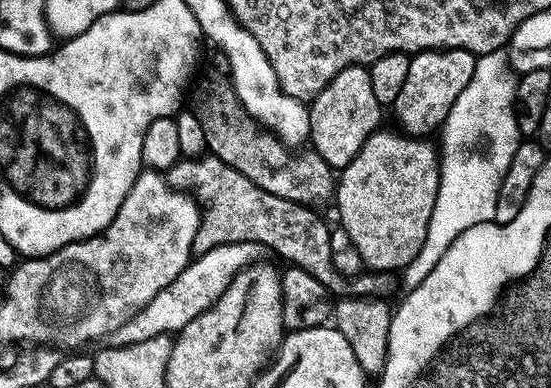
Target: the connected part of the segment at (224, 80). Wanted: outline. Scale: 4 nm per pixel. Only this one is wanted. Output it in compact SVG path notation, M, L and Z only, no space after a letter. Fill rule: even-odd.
M212 67L209 71L202 71L195 76L190 87L190 96L192 95L190 109L194 113L194 117L198 117L198 122L202 125L202 133L206 133L207 150L222 161L226 161L226 165L230 165L230 169L238 169L238 173L242 173L242 177L250 177L250 181L254 181L254 185L258 185L258 189L266 189L266 193L270 193L274 197L286 197L286 201L301 203L303 207L313 209L324 209L320 207L326 206L327 203L329 206L333 202L338 182L338 175L334 168L326 161L322 161L322 157L317 151L293 149L255 119L245 109L238 97L232 84L231 74L227 70L219 71L218 68Z

